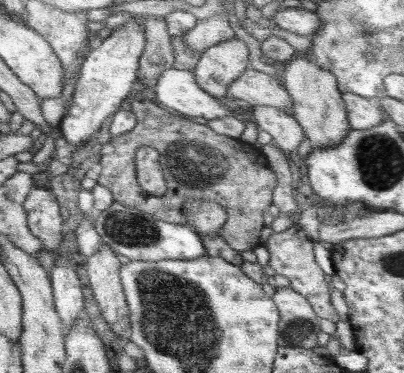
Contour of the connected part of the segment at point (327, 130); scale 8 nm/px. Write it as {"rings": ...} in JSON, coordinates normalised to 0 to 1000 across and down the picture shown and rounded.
{"rings":[[[733,155],[705,169],[700,193],[703,233],[728,276],[725,314],[750,343],[752,359],[767,375],[772,399],[817,399],[832,389],[847,389],[847,373],[871,351],[861,332],[861,308],[837,244],[832,206],[819,190],[792,180],[780,161]]]}

